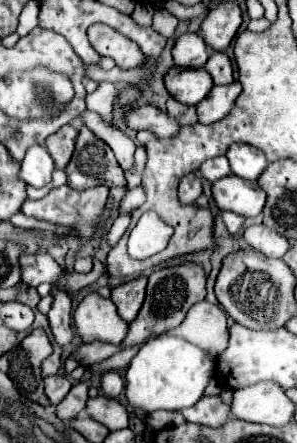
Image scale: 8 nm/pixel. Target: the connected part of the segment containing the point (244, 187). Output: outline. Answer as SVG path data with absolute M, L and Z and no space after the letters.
M231 174L213 182L213 200L221 210L229 210L245 218L255 218L265 206L265 192L257 182L249 182Z

